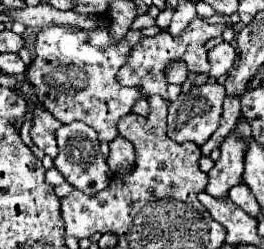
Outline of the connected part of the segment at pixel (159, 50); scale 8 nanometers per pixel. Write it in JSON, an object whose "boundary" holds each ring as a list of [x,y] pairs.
{"boundary":[[[196,17],[188,25],[188,29],[178,37],[170,35],[168,31],[162,31],[156,37],[146,37],[144,41],[140,41],[140,45],[136,45],[136,49],[132,49],[126,65],[118,73],[118,81],[128,87],[140,87],[144,97],[160,95],[162,99],[168,99],[168,93],[166,93],[168,83],[164,77],[164,67],[168,65],[168,61],[184,60],[190,73],[208,73],[211,66],[207,58],[205,43],[212,37],[220,37],[224,29],[226,29],[226,25],[208,25]]]}

